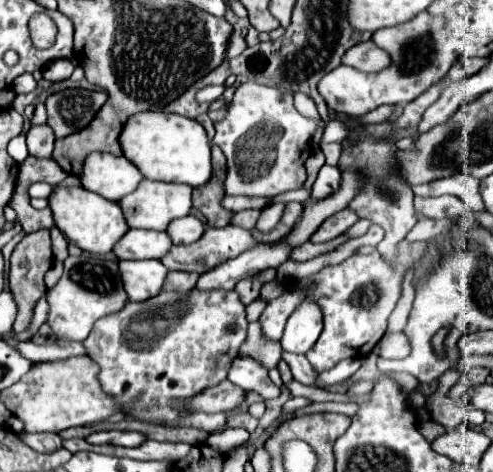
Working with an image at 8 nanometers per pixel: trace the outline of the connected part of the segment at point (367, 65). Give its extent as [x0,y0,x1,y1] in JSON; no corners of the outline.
[343,41,391,73]

